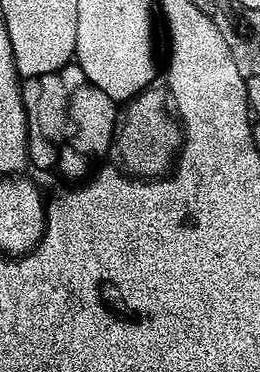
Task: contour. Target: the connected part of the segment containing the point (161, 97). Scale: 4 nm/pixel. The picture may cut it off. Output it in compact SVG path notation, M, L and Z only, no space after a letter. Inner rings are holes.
M148 87L130 99L118 129L121 164L133 176L144 179L163 176L173 166L181 148L181 126L171 113L167 94L163 88L154 88Z

